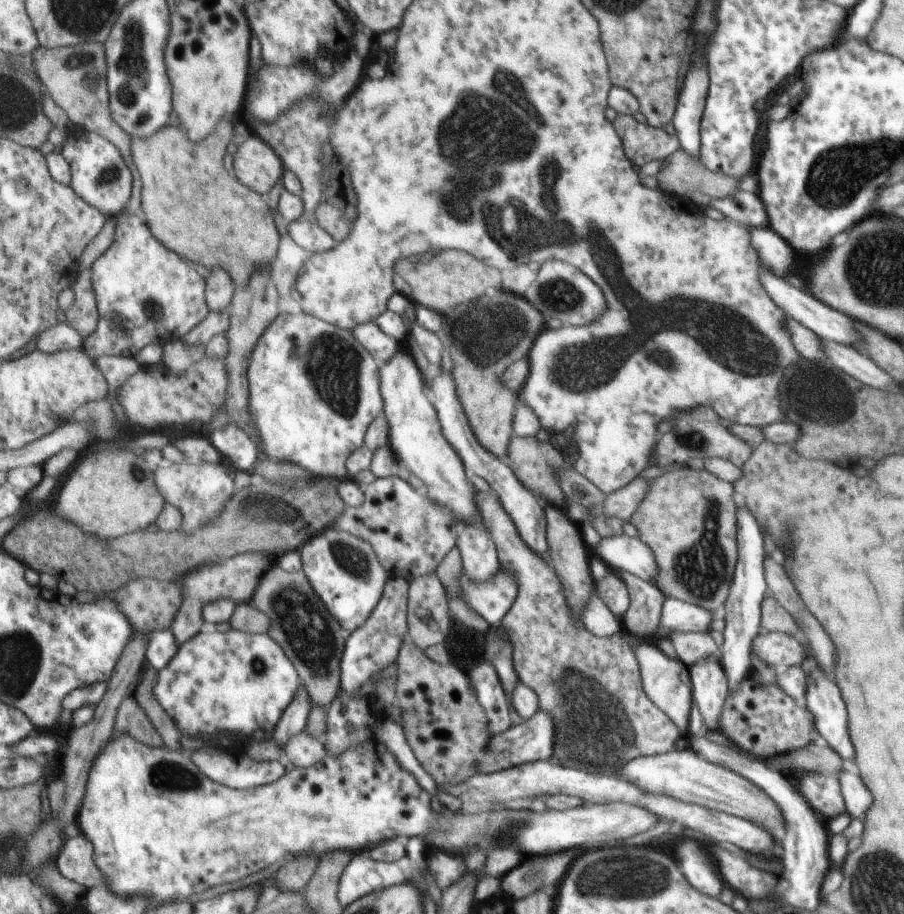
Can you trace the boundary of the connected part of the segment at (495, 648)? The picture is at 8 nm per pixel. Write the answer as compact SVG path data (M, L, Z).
M490 627L486 632L486 657L487 661L494 664L496 672L498 672L500 680L508 694L508 702L510 709L515 711L512 707L511 698L515 686L519 682L516 669L513 665L513 646L509 636L498 627Z

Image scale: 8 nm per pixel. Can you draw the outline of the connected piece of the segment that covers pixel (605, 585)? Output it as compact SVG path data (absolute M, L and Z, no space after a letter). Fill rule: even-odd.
M608 570L607 577L595 582L594 586L595 592L604 601L604 604L618 618L622 618L630 604L625 582L613 570Z

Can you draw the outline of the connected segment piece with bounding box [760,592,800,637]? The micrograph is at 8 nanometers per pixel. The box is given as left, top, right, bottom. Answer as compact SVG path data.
M768 592L761 606L761 628L766 632L799 636L799 628L792 615L780 606L780 603Z

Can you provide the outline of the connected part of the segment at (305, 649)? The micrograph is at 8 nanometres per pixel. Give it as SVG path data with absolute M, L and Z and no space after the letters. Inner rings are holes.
M280 564L275 566L265 574L252 603L273 618L274 625L268 633L286 649L287 655L298 667L303 684L313 698L313 708L316 705L330 708L341 693L341 688L344 687L342 661L348 646L349 637L352 634L332 614L325 600L317 593L307 572L305 570L290 572L284 570L284 567L280 566Z

